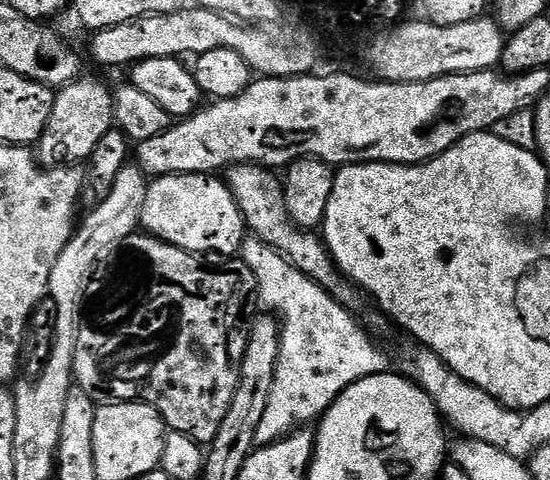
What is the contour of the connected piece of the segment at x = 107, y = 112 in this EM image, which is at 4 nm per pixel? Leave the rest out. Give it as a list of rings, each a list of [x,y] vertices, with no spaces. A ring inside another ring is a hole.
[[[86,79],[73,80],[57,89],[48,126],[36,145],[38,163],[47,168],[78,166],[89,161],[92,150],[96,150],[96,142],[100,142],[114,124],[113,97],[109,89],[96,80]]]

